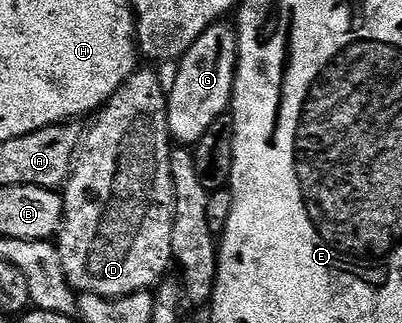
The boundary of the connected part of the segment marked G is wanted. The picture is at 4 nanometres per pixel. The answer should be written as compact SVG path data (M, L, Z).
M216 25L205 29L197 41L178 60L179 67L173 85L167 93L167 116L172 140L180 146L191 147L222 118L230 108L232 86L239 60L239 36L236 28Z

